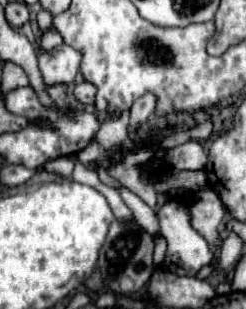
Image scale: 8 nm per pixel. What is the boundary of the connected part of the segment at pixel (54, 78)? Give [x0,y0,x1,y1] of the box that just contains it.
[37,44,81,84]

